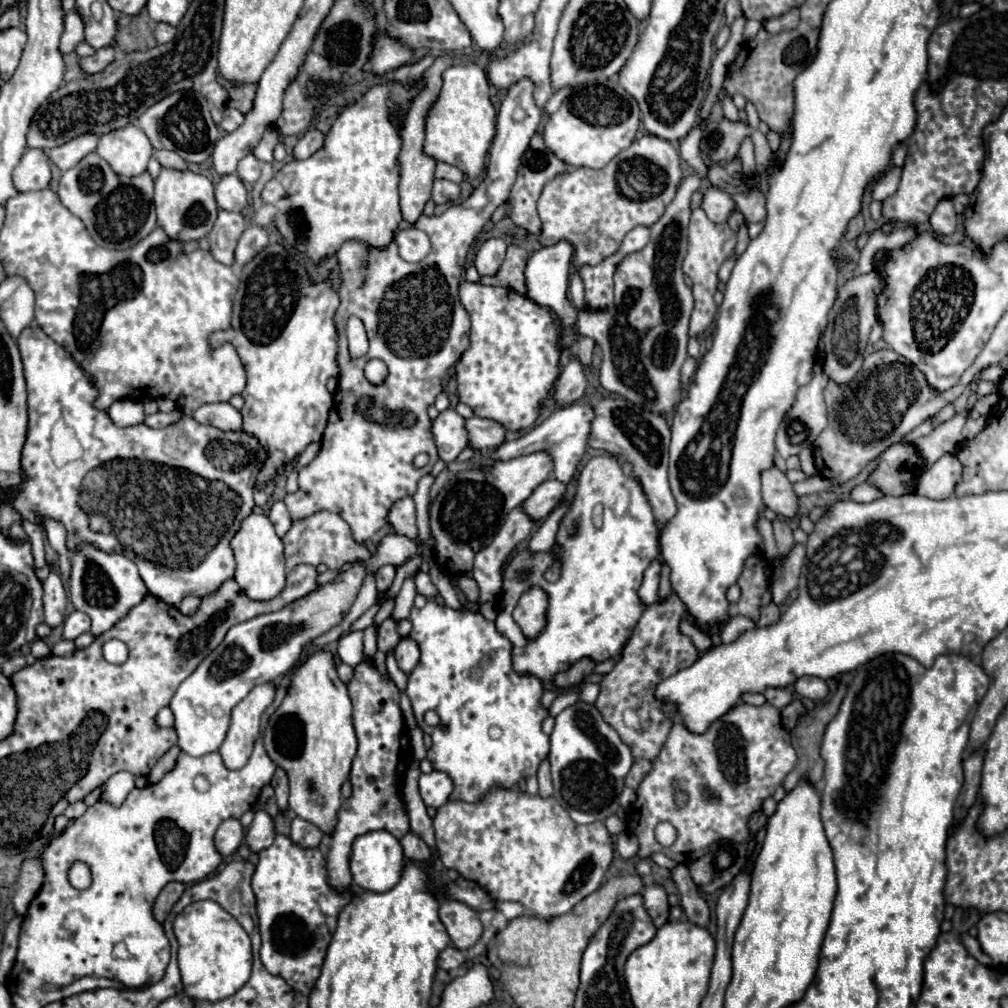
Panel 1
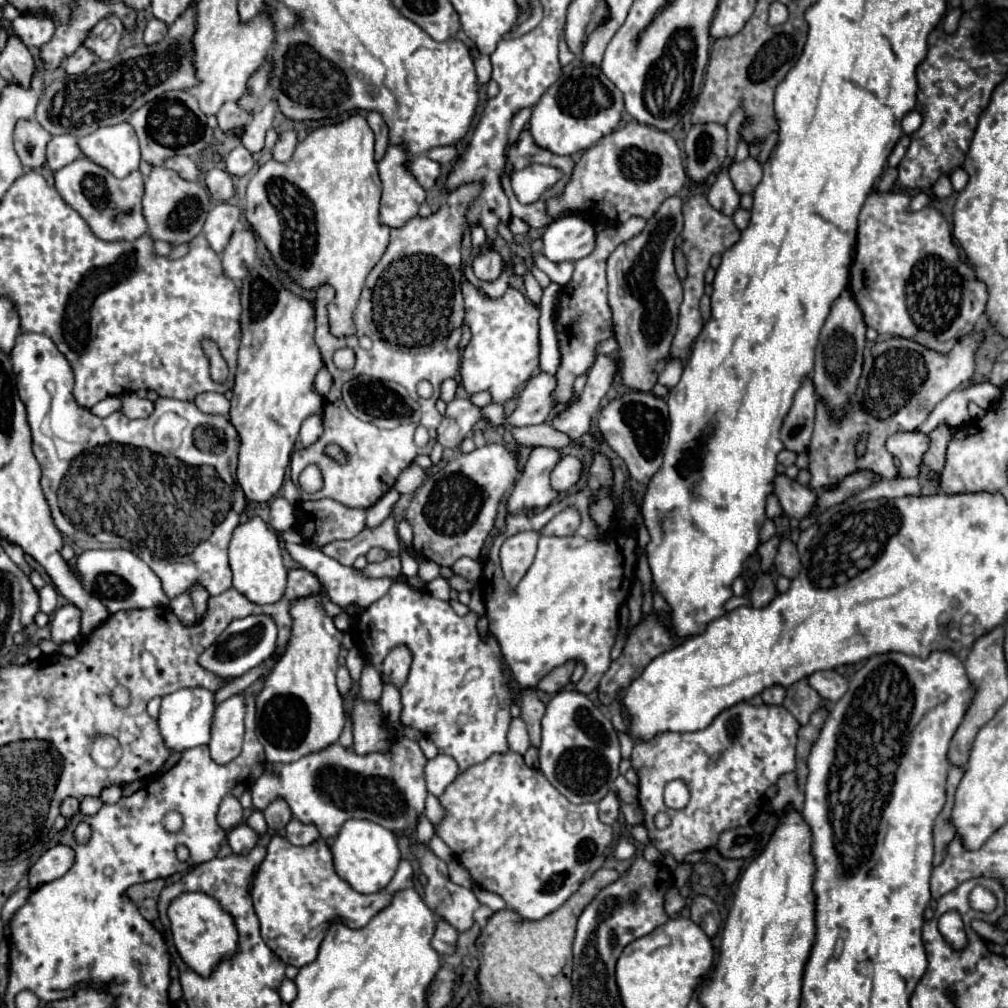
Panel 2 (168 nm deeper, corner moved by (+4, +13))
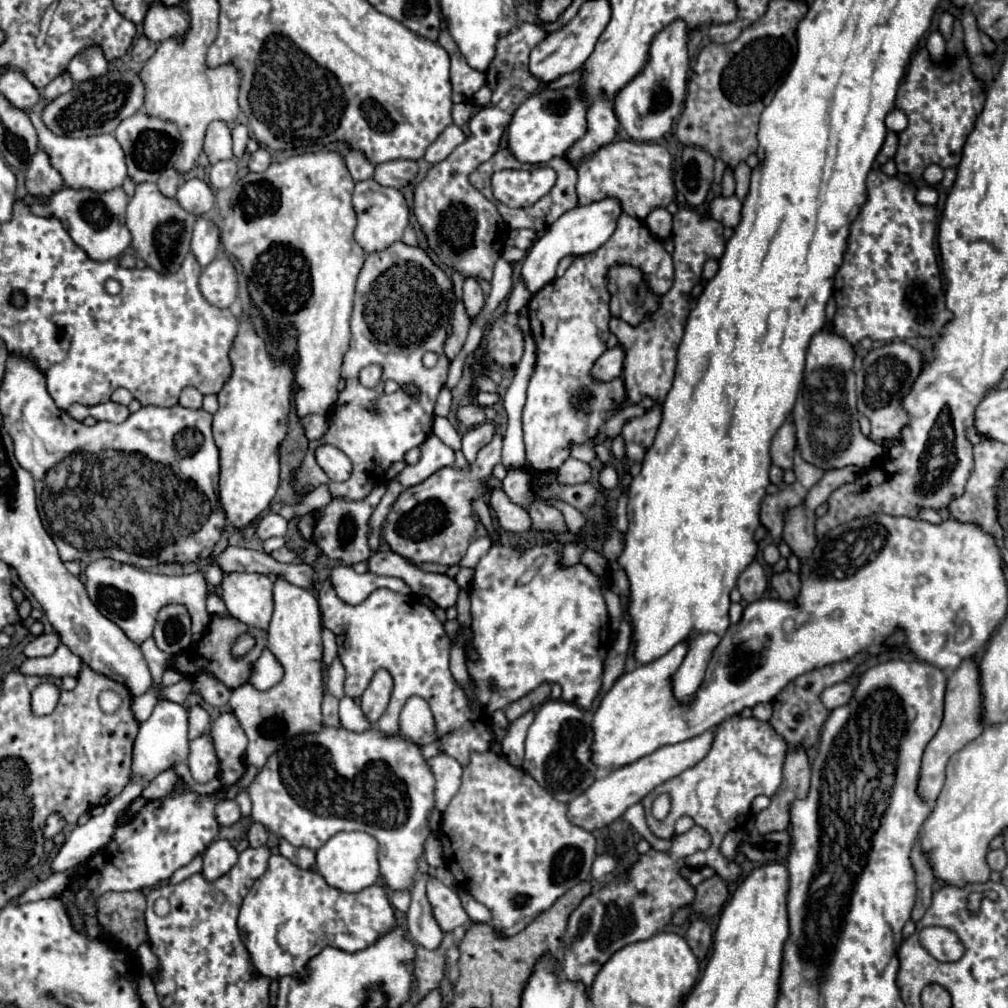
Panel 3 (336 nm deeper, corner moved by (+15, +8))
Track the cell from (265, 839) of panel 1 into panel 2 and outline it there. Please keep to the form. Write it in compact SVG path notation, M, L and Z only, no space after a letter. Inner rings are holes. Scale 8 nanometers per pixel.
M246 822L238 824L236 828L228 832L228 844L232 846L232 852L236 854L248 854L258 844L258 840L260 840L258 832L252 830Z

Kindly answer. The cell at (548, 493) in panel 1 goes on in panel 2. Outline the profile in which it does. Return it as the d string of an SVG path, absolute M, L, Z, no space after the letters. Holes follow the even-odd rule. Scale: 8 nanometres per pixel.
M564 456L550 472L550 484L556 492L566 492L578 482L580 472L582 472L582 462L574 456Z

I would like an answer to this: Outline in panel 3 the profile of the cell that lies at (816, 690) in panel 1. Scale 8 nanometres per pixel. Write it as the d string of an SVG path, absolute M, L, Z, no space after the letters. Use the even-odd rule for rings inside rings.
M837 683L837 685L829 687L829 689L825 689L823 695L821 695L821 699L823 699L825 707L829 711L833 711L837 707L847 705L853 699L853 693L855 693L855 689L849 683Z

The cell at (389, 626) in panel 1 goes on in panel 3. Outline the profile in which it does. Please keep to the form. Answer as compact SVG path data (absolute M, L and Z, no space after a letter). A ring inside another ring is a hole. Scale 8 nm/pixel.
M325 579L317 589L317 599L323 627L333 631L337 639L337 655L345 667L345 695L357 699L379 669L389 671L393 677L389 707L377 723L381 731L395 733L399 729L399 711L403 703L411 695L419 695L431 705L437 743L441 743L443 753L455 757L465 767L473 751L487 751L491 747L493 735L489 731L489 717L487 725L483 727L483 713L469 707L465 691L451 677L451 639L443 631L443 623L421 603L417 595L401 595L391 589L377 589L363 603L349 605L337 597L333 583Z

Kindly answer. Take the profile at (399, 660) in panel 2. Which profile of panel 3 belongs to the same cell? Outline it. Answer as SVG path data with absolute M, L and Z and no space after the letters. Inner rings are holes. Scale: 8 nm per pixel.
M377 671L377 675L371 679L369 687L361 695L361 709L363 709L365 717L373 725L385 713L387 703L389 703L389 695L391 695L391 689L393 689L391 675L387 671Z

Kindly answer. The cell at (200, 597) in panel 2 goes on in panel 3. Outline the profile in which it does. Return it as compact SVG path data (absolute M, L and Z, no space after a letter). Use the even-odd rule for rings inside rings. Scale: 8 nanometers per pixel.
M99 559L87 567L85 575L87 575L87 583L85 583L87 593L95 601L97 609L115 625L119 625L123 633L137 645L141 645L147 637L151 637L159 609L169 603L183 603L189 609L189 615L193 619L193 633L201 633L209 623L209 613L205 609L207 581L201 571L191 575L169 577L169 575L149 573L133 565L117 563L113 559Z

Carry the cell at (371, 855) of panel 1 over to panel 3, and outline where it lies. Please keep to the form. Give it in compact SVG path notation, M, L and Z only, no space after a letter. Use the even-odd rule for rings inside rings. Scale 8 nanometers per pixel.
M337 833L317 851L317 873L331 885L347 893L363 891L379 879L377 841L365 833Z

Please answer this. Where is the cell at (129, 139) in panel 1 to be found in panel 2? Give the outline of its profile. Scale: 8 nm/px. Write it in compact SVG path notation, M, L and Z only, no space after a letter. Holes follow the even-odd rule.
M128 122L102 126L80 138L82 154L104 166L118 178L128 176L140 164L140 146L134 128Z

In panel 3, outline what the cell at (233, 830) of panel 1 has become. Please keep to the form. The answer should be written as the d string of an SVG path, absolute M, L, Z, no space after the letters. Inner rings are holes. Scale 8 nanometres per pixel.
M223 799L215 805L215 817L219 821L219 825L223 827L231 827L235 825L239 819L241 819L241 811L239 811L239 805L235 801L229 801L229 799Z

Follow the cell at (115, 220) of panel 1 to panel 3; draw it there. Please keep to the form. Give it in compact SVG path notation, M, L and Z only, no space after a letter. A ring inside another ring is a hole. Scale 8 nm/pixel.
M63 187L61 191L51 195L49 211L61 221L65 231L89 255L89 259L109 261L119 257L131 245L131 235L129 235L129 229L125 227L127 201L129 199L121 187L107 193L69 191L67 187Z

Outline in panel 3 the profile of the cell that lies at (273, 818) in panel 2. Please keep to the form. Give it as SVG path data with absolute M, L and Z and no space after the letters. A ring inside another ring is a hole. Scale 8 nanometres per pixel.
M253 823L249 833L247 833L247 841L249 841L249 847L263 847L267 843L267 837L269 833L265 831L265 827L261 827L259 823Z

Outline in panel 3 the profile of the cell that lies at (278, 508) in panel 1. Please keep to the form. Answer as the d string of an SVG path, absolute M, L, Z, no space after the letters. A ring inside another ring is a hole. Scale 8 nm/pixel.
M267 513L265 517L261 517L259 527L257 527L257 537L261 541L269 539L269 537L283 537L287 533L287 521L277 515L277 513Z

